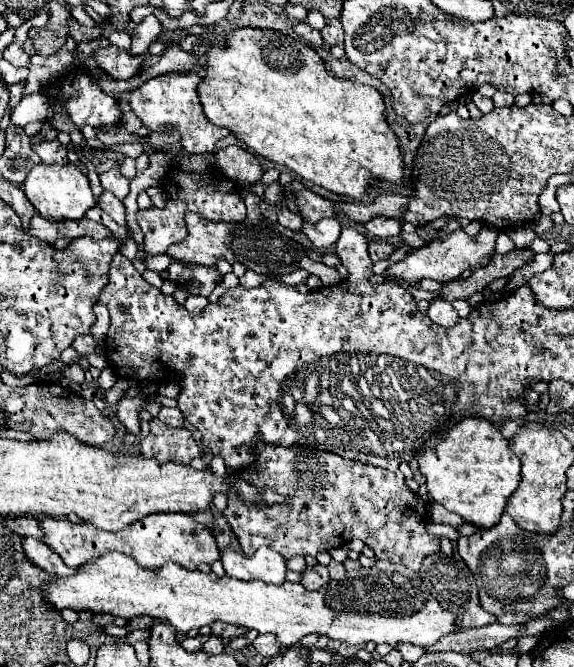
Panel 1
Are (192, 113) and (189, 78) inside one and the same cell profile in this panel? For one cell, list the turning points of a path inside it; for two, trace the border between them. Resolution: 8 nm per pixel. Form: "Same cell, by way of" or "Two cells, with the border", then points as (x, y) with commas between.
Same cell, by way of (176, 88)

